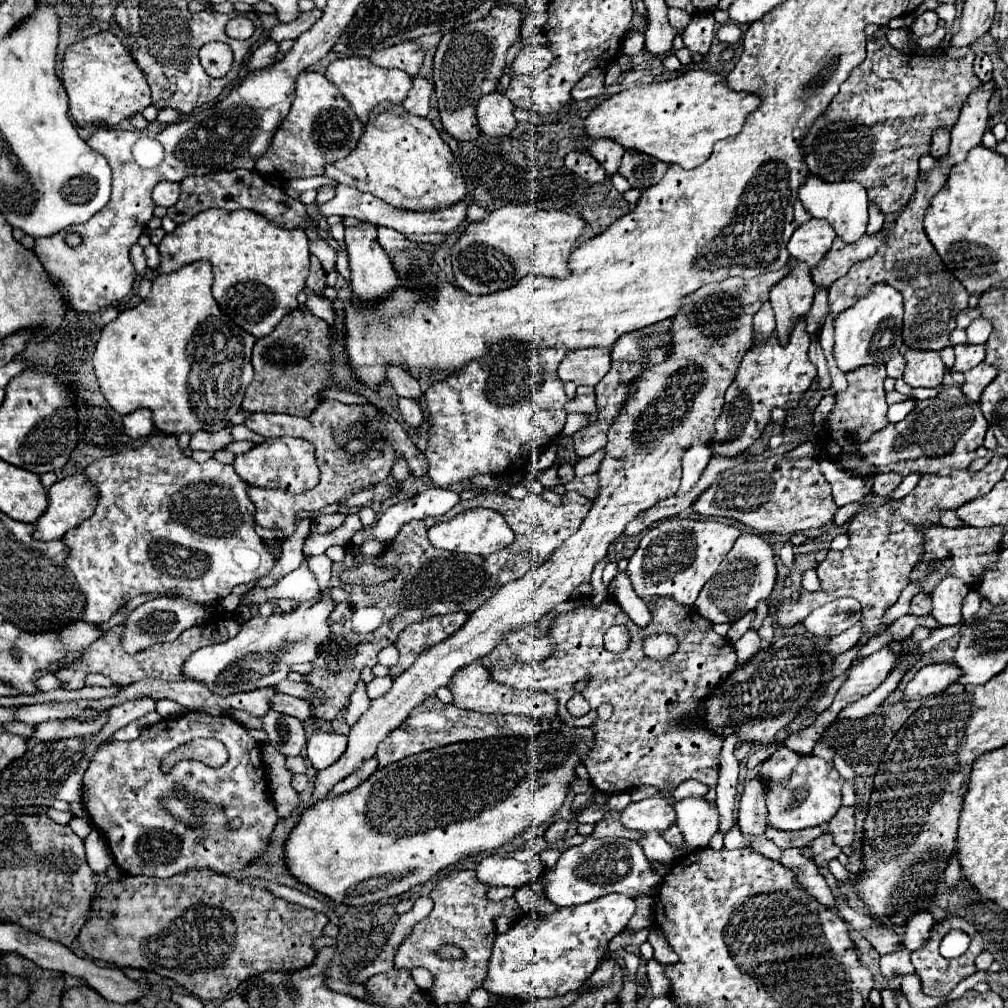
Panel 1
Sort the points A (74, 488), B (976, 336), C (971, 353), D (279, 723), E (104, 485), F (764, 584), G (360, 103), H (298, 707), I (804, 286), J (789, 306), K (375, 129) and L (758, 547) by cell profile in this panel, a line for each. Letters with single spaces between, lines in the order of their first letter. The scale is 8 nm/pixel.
A
B
C
D
E
F L
G
H
I J
K

